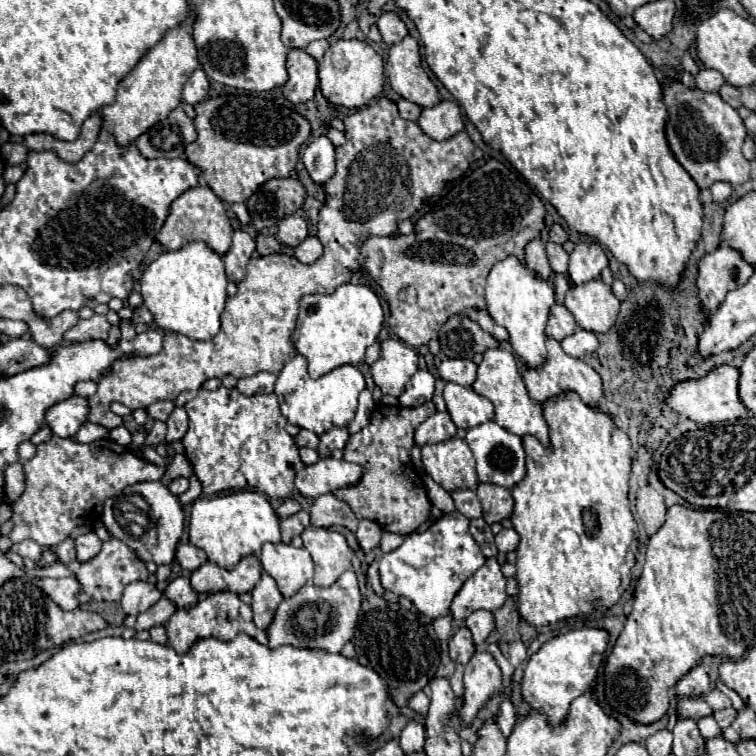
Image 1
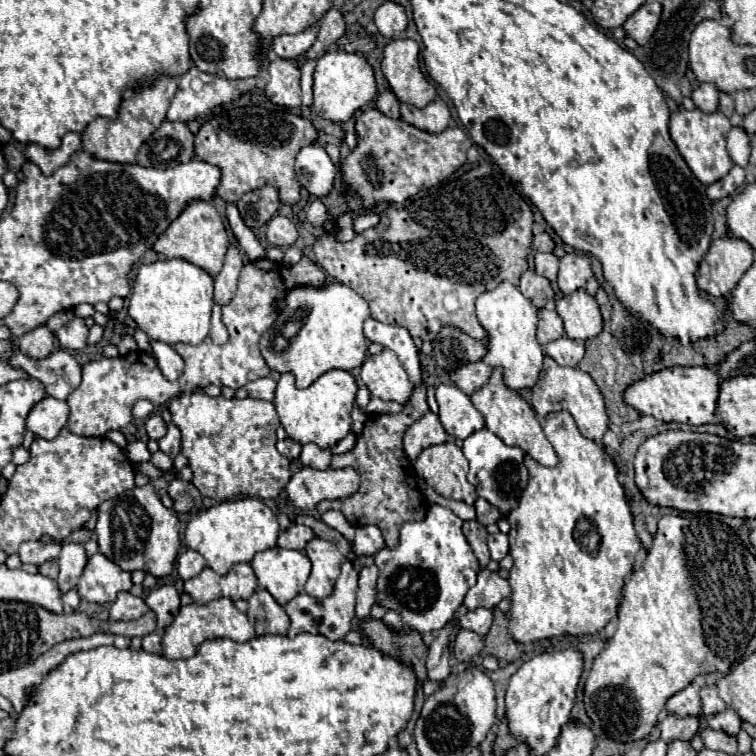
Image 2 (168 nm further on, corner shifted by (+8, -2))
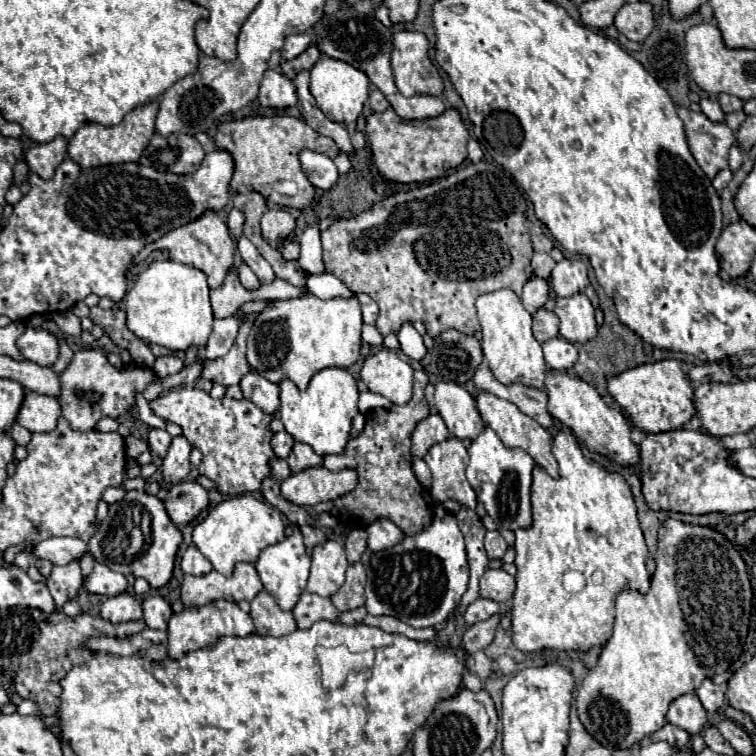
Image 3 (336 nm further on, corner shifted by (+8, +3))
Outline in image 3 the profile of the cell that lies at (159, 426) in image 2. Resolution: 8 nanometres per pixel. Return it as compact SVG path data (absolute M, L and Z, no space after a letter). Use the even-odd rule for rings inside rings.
M150 429L148 433L148 445L150 445L150 451L158 457L164 459L166 451L168 451L168 443L172 443L172 437L168 435L168 431L162 431L162 429Z

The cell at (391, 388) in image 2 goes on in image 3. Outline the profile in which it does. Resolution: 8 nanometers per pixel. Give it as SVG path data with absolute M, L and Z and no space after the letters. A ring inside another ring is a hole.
M386 347L364 359L360 375L372 393L384 395L396 405L404 405L412 397L412 367Z

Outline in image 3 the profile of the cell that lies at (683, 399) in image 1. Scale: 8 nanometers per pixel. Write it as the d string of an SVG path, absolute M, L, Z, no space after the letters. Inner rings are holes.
M668 359L628 369L620 375L608 377L608 391L612 399L628 415L630 423L644 433L664 433L682 429L682 425L696 415L692 405L692 383L682 371L682 361Z

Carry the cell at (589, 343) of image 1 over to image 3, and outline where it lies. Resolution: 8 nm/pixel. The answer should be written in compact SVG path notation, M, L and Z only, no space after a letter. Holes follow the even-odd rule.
M554 337L546 343L542 343L542 349L544 349L544 359L546 359L548 367L554 371L568 371L578 359L576 345L572 345L570 341L566 341L562 337Z

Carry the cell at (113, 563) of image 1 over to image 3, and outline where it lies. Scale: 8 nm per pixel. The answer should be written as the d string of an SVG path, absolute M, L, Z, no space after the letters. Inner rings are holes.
M96 563L94 571L90 573L90 577L84 583L84 589L88 593L98 593L98 595L112 597L112 595L124 593L126 585L128 583L126 583L126 577L122 573L116 573L112 569L108 569L106 565Z

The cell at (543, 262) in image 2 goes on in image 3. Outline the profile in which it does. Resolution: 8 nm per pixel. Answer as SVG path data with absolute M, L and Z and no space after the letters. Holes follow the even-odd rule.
M534 253L532 257L532 271L536 277L542 277L542 279L550 279L550 271L554 269L556 261L548 255L548 253Z

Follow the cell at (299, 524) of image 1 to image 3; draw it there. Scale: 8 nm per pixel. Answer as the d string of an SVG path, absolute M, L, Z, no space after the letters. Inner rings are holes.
M302 525L302 535L304 535L304 545L308 549L314 549L316 545L320 545L320 543L326 541L324 531L318 529L318 527L312 527L312 525Z

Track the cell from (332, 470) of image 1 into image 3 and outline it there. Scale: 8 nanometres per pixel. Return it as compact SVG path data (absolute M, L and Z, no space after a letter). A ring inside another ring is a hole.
M318 465L304 469L300 473L292 473L288 479L282 481L280 487L284 499L306 507L346 495L356 487L356 483L358 483L358 475L354 469L332 473L326 467Z

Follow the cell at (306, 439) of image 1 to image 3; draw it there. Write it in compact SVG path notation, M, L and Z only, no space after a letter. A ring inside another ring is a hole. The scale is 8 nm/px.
M286 431L274 433L274 437L272 437L272 449L274 449L274 455L276 457L286 459L288 453L292 451L292 445L294 445L294 439Z

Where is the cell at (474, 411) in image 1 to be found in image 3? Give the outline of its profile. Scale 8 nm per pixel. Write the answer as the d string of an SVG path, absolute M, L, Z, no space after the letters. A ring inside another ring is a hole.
M458 383L436 385L436 409L444 419L448 431L456 439L474 439L484 429L484 421L476 409L474 397Z

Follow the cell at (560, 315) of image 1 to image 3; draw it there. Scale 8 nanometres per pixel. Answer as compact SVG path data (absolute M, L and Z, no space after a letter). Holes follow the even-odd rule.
M540 307L534 315L534 337L538 343L544 343L548 339L554 339L558 337L558 317L554 311L546 311L544 307Z

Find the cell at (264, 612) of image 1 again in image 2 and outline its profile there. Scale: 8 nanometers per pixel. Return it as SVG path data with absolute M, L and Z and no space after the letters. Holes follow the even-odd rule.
M258 588L248 598L248 612L246 614L248 614L252 626L256 628L258 636L266 636L266 634L284 636L290 626L290 620L286 616L284 608L264 588Z

